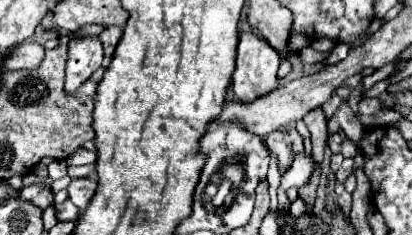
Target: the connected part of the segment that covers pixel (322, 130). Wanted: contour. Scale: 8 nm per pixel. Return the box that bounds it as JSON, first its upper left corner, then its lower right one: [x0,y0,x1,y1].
[304,107,326,157]

